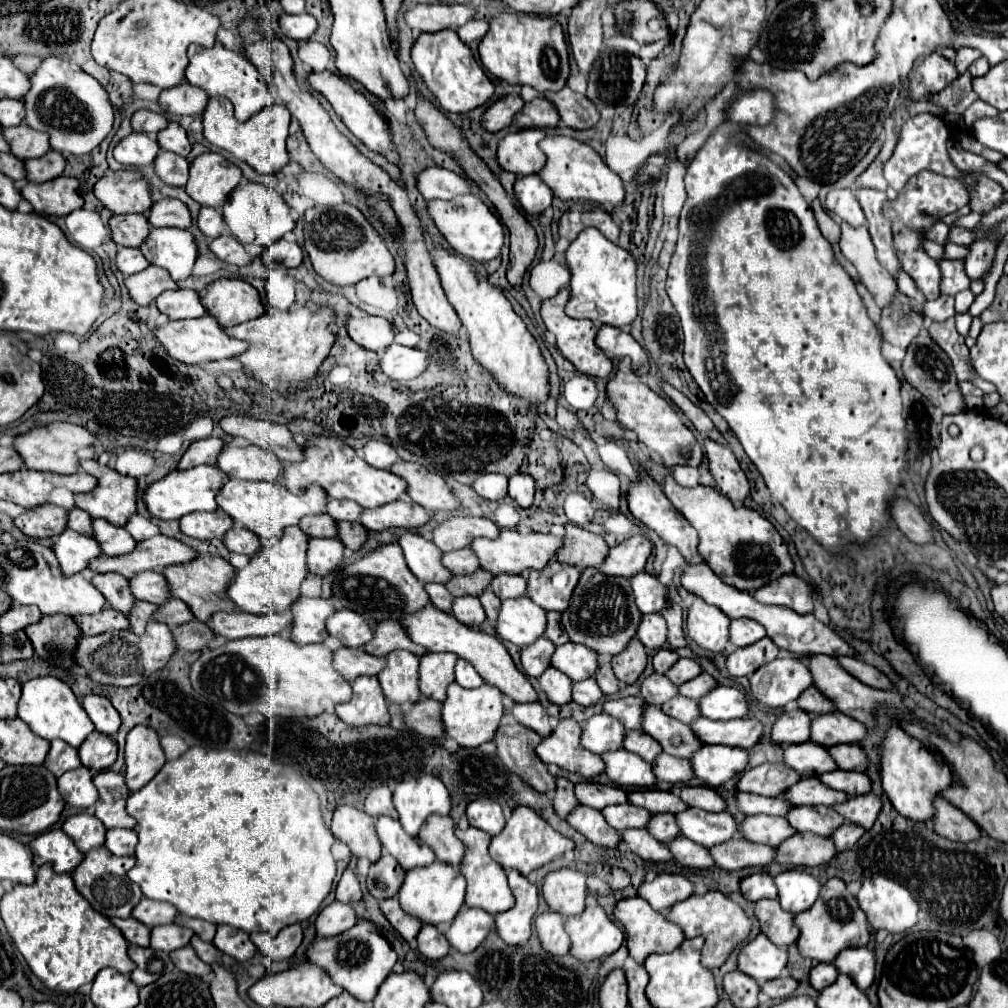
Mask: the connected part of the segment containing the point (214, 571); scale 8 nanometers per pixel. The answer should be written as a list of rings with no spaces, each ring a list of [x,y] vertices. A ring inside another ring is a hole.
[[[199,554],[199,558],[195,558],[193,562],[169,566],[165,570],[165,578],[171,586],[171,594],[177,596],[179,600],[183,600],[191,608],[195,618],[201,620],[201,622],[209,622],[209,618],[215,612],[221,612],[221,610],[233,612],[233,610],[237,610],[235,604],[227,598],[227,586],[235,578],[235,568],[219,556],[201,556]]]

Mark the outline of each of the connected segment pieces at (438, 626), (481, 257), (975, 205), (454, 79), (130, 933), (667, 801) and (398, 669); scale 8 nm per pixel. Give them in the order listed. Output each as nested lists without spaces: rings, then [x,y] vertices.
[[[425,606],[423,610],[405,616],[403,624],[407,626],[407,632],[409,632],[409,636],[411,636],[413,642],[421,644],[429,652],[453,652],[459,658],[471,662],[475,666],[475,670],[481,674],[481,678],[487,684],[497,686],[515,704],[537,702],[535,688],[531,686],[531,682],[527,680],[527,676],[517,670],[513,658],[509,656],[507,648],[501,644],[499,638],[495,638],[491,634],[485,634],[481,630],[475,630],[475,628],[467,628],[453,614],[445,614],[445,612],[437,610],[435,606]]]
[[[463,194],[451,200],[427,200],[427,212],[431,220],[435,222],[437,230],[441,232],[441,236],[449,242],[449,246],[459,256],[465,256],[477,262],[489,262],[499,254],[503,246],[503,238],[505,238],[503,226],[481,198],[473,194]]]
[[[977,176],[977,184],[971,192],[971,208],[973,212],[989,212],[993,208],[997,208],[1001,204],[1001,198],[1003,198],[1003,188],[987,178],[987,176]]]
[[[441,30],[433,34],[423,32],[411,48],[411,58],[417,72],[421,74],[421,80],[433,92],[443,112],[469,112],[493,96],[495,88],[489,76],[477,64],[473,52],[465,42],[461,42],[455,30]]]
[[[111,918],[111,924],[117,926],[121,930],[121,934],[125,936],[125,940],[129,944],[135,944],[135,946],[143,946],[147,948],[149,946],[149,934],[151,930],[147,926],[143,926],[141,922],[137,922],[135,918]]]
[[[647,788],[647,790],[635,790],[629,794],[629,802],[635,806],[651,810],[651,814],[661,814],[661,812],[671,812],[679,814],[681,810],[687,810],[689,806],[671,790],[657,790],[657,788]]]
[[[393,652],[387,656],[385,670],[377,676],[383,694],[395,704],[419,702],[419,658],[409,652]]]

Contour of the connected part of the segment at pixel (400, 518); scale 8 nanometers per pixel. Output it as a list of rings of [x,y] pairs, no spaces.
[[[409,496],[397,500],[397,502],[391,502],[391,504],[385,504],[385,506],[379,506],[379,508],[365,508],[361,512],[361,524],[371,530],[371,532],[381,532],[381,530],[389,530],[389,528],[419,528],[423,524],[427,524],[433,516],[417,506]]]

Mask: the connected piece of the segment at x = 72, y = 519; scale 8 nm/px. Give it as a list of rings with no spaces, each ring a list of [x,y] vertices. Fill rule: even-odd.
[[[73,508],[69,512],[69,528],[73,528],[79,534],[85,536],[93,536],[93,528],[91,528],[91,516],[85,514],[85,510],[81,508]]]

